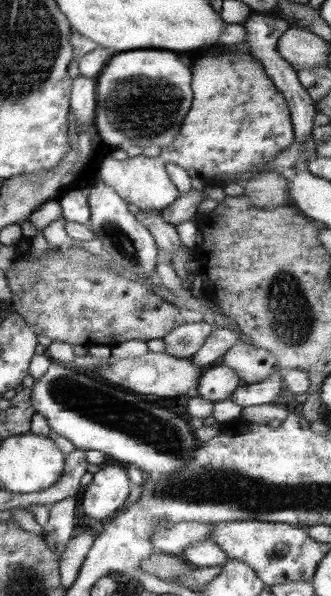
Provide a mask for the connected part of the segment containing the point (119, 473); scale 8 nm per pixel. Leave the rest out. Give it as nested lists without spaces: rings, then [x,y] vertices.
[[[114,464],[99,465],[82,494],[83,515],[102,522],[102,518],[113,515],[126,502],[131,488],[132,483],[124,468]]]

